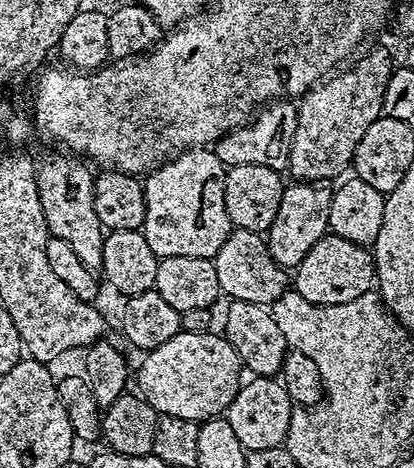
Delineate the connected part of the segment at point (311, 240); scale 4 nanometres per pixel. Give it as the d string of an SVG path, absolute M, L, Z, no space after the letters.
M292 183L281 192L278 215L274 215L266 231L266 244L273 260L286 271L295 270L306 259L306 251L329 232L331 202L332 189L324 183Z

